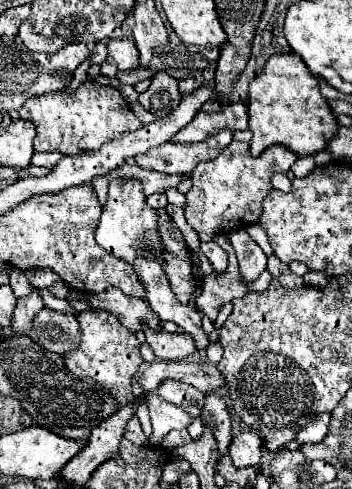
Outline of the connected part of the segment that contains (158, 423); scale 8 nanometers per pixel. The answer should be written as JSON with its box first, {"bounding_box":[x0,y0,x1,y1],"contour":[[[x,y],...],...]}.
{"bounding_box":[146,394,190,444],"contour":[[[150,394],[146,399],[146,403],[152,422],[150,444],[160,444],[162,438],[170,430],[176,430],[176,428],[182,430],[190,424],[190,416],[184,410],[180,410],[174,404],[166,402],[158,394]]]}

